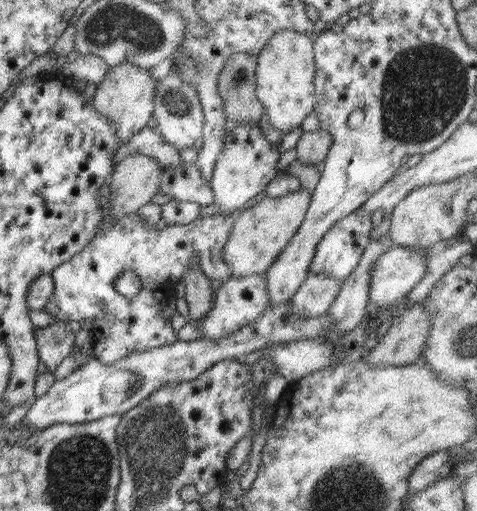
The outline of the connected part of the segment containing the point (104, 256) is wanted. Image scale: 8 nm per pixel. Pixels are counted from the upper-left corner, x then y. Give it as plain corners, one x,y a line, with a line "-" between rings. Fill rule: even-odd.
137,213
118,218
112,225
103,227
96,232
93,240
86,248
78,252
63,264
50,272
54,280
53,296
45,305
43,311
49,313
59,322
93,320
91,335
93,337
92,356
102,365
114,364
117,360
129,357
131,353
145,352
152,348
167,346
178,341
176,332
170,324
161,316
161,305
171,301
174,296
175,285
182,282
188,268
194,266
194,256
198,258
198,266
215,285
218,285
233,276
231,267
224,259
224,246
227,237
234,225
234,217
229,215
211,215
199,217
195,222
185,225
167,225
162,230
149,229
139,219
-
123,271
135,273
141,281
141,291
127,299
127,296
119,295
114,288
114,280

